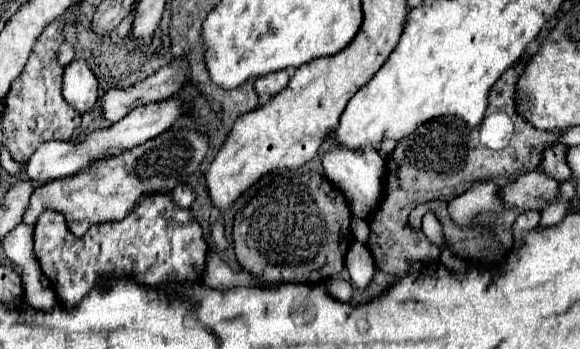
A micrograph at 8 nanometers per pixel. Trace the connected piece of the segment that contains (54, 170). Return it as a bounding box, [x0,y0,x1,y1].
[26,99,184,181]

